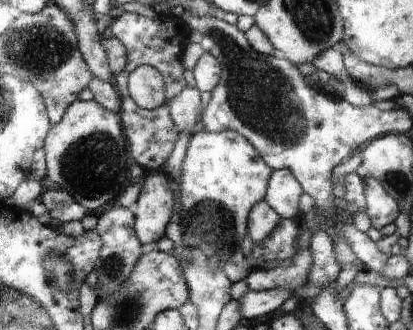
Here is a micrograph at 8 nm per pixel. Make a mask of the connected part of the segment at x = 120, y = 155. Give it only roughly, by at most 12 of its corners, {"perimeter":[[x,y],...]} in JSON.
{"perimeter":[[76,101],[47,176],[88,211],[130,187],[121,115]]}

